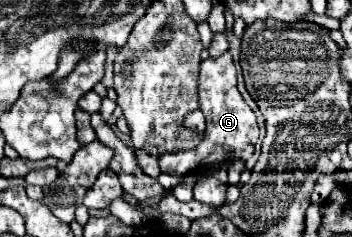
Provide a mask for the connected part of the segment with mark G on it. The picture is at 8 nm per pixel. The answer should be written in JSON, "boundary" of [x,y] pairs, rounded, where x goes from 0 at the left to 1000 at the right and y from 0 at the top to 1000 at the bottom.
{"boundary":[[[639,219],[622,245],[588,245],[571,262],[565,295],[565,464],[582,481],[582,582],[554,633],[531,641],[491,641],[452,658],[452,709],[486,743],[531,743],[554,726],[565,700],[582,692],[622,692],[651,675],[702,675],[719,650],[736,532],[724,506],[719,464],[690,422],[685,388],[673,380],[673,304],[656,253],[656,219]]]}

